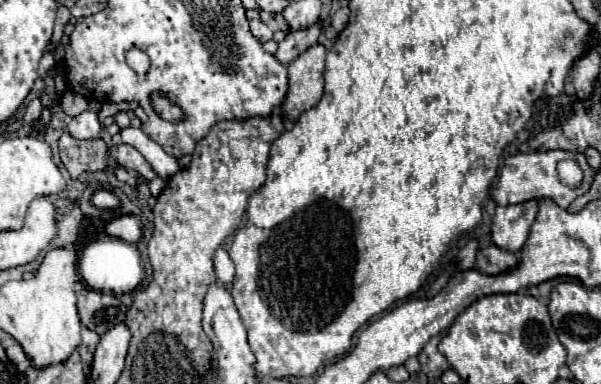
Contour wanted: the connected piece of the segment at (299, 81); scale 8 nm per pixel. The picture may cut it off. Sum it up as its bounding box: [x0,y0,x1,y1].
[281,46,325,120]

